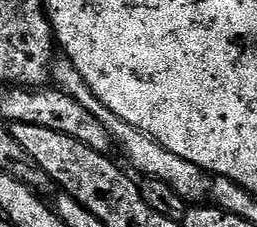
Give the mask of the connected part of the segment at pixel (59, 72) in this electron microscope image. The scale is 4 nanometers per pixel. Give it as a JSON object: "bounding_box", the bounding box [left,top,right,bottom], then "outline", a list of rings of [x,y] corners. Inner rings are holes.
{"bounding_box":[53,56,209,204],"outline":[[[63,56],[60,59],[60,62],[58,59],[53,66],[54,85],[63,93],[68,94],[73,100],[77,100],[77,104],[89,108],[89,112],[93,112],[93,116],[97,116],[97,120],[101,120],[101,124],[105,124],[105,128],[111,133],[112,143],[118,149],[119,146],[123,149],[123,154],[127,157],[128,162],[126,162],[126,165],[136,175],[143,178],[156,178],[161,180],[161,184],[169,184],[169,188],[173,188],[173,192],[177,192],[177,196],[181,196],[184,202],[188,204],[202,203],[208,197],[209,178],[200,166],[189,164],[189,160],[181,160],[181,156],[169,152],[169,148],[165,148],[160,142],[153,140],[153,136],[133,128],[113,112],[109,112],[109,108],[105,108],[105,104],[101,104],[101,100],[97,100],[97,96],[91,91],[89,84],[85,84],[81,72],[77,72],[77,68],[71,63],[70,58]]]}

